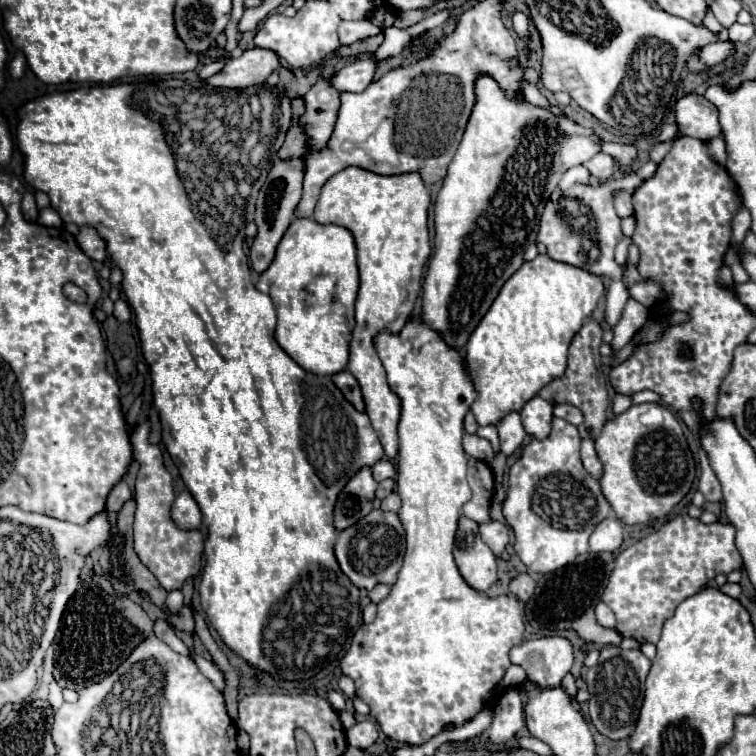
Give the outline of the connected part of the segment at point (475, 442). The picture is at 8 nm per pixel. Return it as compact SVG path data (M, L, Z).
M464 433L462 445L464 445L464 451L474 459L480 459L480 461L486 461L486 463L490 463L494 459L494 451L492 451L492 445L490 445L488 439Z

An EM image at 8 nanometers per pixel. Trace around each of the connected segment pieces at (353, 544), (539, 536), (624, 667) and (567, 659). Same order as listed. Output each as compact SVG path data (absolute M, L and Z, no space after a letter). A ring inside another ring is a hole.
M372 509L362 521L350 525L348 529L338 533L336 541L336 559L346 573L346 577L364 589L374 589L378 583L394 585L398 571L402 567L406 537L402 523L396 513L386 513L382 509Z
M554 417L552 433L550 433L550 437L546 437L546 441L532 439L524 447L522 457L512 465L512 469L508 473L508 485L510 487L508 487L508 495L506 495L502 511L516 537L514 551L520 555L520 559L528 567L528 571L534 571L534 573L544 573L544 575L552 573L552 571L568 565L570 561L574 561L574 557L588 553L590 533L602 519L610 517L610 505L604 499L598 481L584 469L584 465L580 461L578 429L558 417Z
M608 645L600 651L600 659L586 673L590 693L590 719L594 727L610 739L626 739L636 727L638 713L644 699L644 681L650 671L650 659L640 651L624 651L616 645Z
M540 637L524 641L510 651L510 661L528 673L528 681L552 689L558 687L574 663L572 645L564 637Z

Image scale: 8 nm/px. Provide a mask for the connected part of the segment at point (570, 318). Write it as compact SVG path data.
M546 255L524 263L506 281L466 345L468 373L478 393L472 403L478 425L500 423L508 413L520 411L544 385L564 375L572 337L580 331L602 295L604 285L600 277L550 261Z

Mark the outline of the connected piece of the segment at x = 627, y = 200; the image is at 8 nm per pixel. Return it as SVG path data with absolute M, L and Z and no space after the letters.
M616 193L616 213L620 219L632 215L632 197L628 193Z

